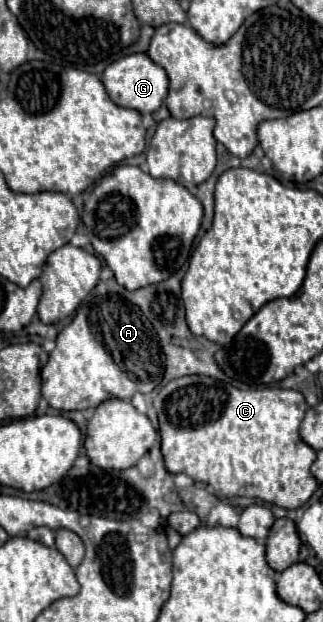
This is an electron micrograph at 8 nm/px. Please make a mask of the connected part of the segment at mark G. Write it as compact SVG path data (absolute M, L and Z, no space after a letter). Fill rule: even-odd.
M133 53L133 55L121 57L119 61L111 63L103 71L101 81L115 105L129 107L139 113L155 113L163 105L167 91L169 91L169 79L167 79L165 69L153 63L145 53Z

